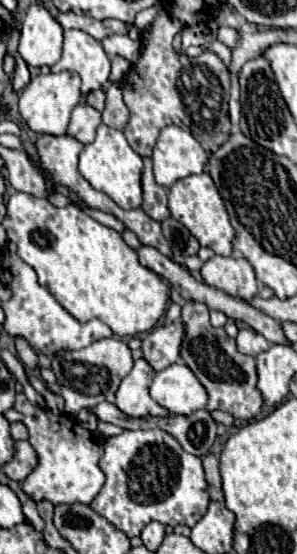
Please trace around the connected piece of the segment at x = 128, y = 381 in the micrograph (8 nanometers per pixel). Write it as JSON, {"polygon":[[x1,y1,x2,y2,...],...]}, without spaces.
{"polygon":[[138,359,132,367,132,371,122,379,118,391,116,391,116,407,128,415,128,417,168,417,168,409,160,407,148,393,148,387,154,379,156,371,144,361]]}

